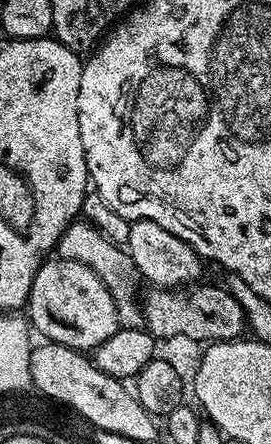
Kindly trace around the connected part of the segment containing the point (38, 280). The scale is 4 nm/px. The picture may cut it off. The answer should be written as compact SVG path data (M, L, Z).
M51 257L42 263L33 277L25 311L30 326L36 332L39 330L44 340L84 353L94 352L120 328L115 302L101 277L97 277L89 265L72 259Z

